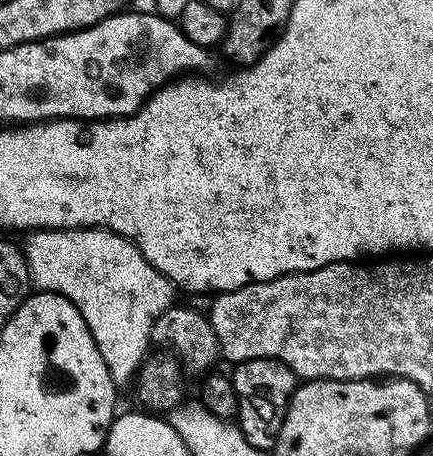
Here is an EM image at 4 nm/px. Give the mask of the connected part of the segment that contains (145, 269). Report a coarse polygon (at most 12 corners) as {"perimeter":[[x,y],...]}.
{"perimeter":[[103,228],[33,230],[37,291],[66,296],[117,388],[153,345],[172,281]]}

